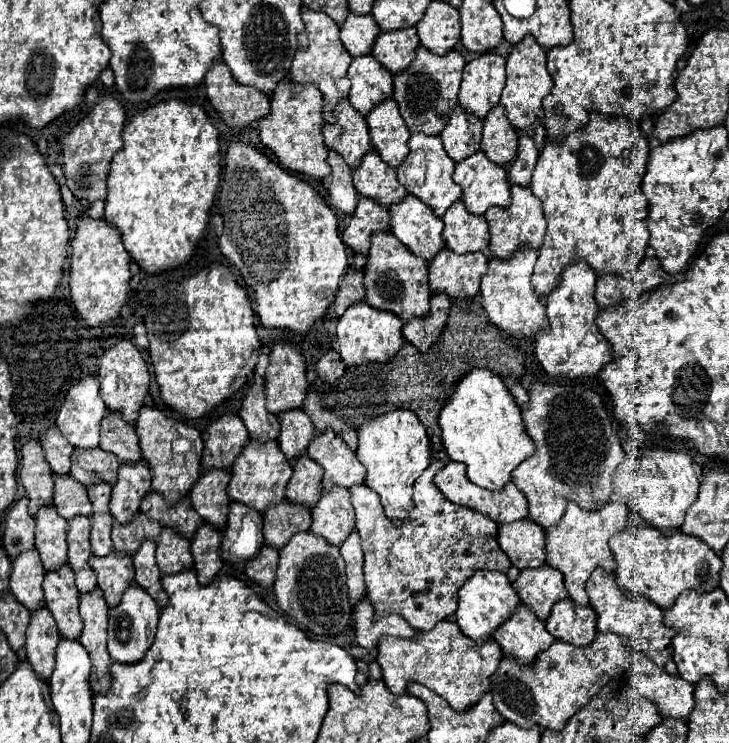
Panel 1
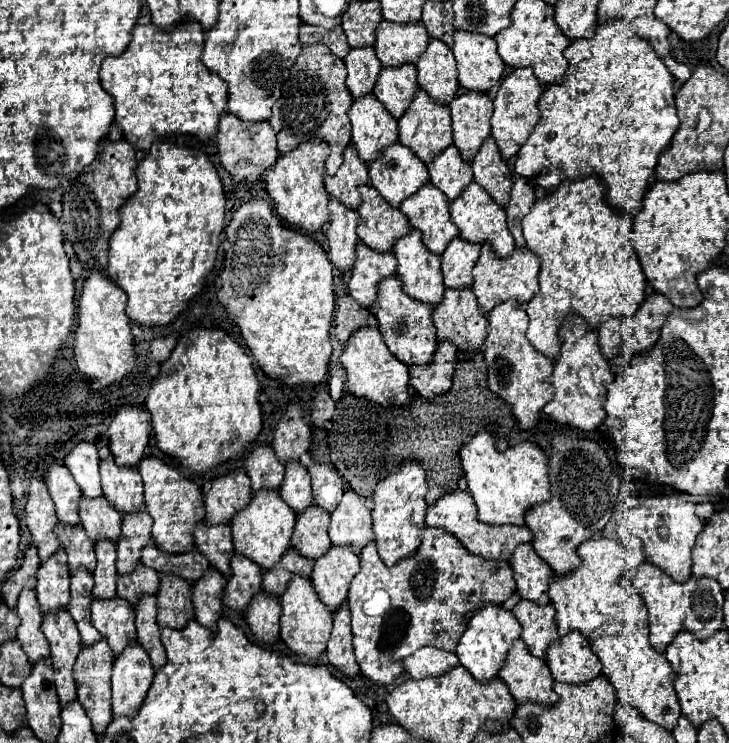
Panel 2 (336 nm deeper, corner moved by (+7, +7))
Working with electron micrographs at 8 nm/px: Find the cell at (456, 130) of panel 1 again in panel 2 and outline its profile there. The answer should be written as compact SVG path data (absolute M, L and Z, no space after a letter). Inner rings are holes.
M454 146L446 148L432 164L428 164L430 182L436 184L438 190L442 190L448 200L456 200L460 192L468 188L468 184L474 180L472 168L468 162L464 162Z

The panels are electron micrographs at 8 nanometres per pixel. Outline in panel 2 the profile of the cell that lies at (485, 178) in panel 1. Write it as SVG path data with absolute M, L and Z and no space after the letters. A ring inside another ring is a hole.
M472 182L464 194L460 198L456 198L450 204L450 214L452 214L452 222L458 226L460 230L460 238L468 240L472 244L484 244L488 242L492 246L492 252L500 258L508 258L514 252L514 238L506 226L506 212L504 208L500 208L486 192L484 188L480 188L476 182Z

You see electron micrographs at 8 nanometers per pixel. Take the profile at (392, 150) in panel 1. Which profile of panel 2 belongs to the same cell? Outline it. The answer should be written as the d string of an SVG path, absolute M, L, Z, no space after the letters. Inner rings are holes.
M396 142L370 164L370 180L390 206L400 208L406 198L430 182L430 176L426 164Z

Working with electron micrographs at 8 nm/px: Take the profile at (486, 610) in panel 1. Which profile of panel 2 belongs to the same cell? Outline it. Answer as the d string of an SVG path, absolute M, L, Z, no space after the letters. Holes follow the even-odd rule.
M484 604L482 608L476 610L476 614L470 618L470 624L466 632L460 638L460 644L456 648L456 656L460 658L460 664L482 684L494 680L512 648L512 642L520 638L520 624L514 618L512 612L494 606L494 604Z

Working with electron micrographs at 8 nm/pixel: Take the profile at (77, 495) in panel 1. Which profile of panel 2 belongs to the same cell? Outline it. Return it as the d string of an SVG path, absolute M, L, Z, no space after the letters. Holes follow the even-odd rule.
M58 524L56 536L68 554L70 572L76 572L78 568L86 568L88 572L94 572L94 568L96 568L94 546L92 546L92 542L88 542L88 536L82 530L82 526L68 528L64 524Z

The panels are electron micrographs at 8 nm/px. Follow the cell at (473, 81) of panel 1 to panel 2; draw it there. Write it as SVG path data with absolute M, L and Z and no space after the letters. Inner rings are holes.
M466 92L450 104L454 146L462 160L472 162L482 142L490 136L492 100L484 92Z

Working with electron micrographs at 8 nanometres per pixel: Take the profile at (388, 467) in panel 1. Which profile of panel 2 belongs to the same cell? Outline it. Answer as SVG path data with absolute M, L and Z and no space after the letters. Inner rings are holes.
M402 464L400 468L392 470L384 480L380 480L374 488L374 510L372 510L372 528L376 534L376 546L378 546L378 554L382 558L382 562L392 568L398 560L406 560L408 556L414 556L422 536L420 530L424 528L424 516L426 516L426 476L424 470L420 468L420 464Z

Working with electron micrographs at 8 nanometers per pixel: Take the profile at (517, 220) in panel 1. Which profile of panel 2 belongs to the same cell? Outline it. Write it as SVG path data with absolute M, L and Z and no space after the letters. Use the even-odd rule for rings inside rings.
M488 244L482 246L480 250L480 260L474 268L474 284L472 284L472 292L478 298L478 308L482 314L488 314L494 306L506 302L506 300L516 300L518 306L526 306L538 292L538 268L540 260L528 250L520 250L516 248L512 252L512 256L508 260L496 258L492 256L492 250L488 248Z

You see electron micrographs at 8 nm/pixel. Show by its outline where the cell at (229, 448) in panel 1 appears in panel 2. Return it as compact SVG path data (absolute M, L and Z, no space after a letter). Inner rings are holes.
M232 470L226 476L214 478L206 494L206 524L230 524L242 508L252 500L250 480L244 470Z

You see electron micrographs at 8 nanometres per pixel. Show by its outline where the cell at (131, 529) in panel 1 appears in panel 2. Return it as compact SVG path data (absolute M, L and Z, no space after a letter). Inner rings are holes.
M136 568L132 576L118 576L118 596L136 606L140 598L158 594L160 588L160 576L152 572L152 568Z

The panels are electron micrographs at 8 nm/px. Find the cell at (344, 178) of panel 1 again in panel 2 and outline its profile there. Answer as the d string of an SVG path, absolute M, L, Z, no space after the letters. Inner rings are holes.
M330 200L330 222L326 224L326 234L328 234L328 260L334 264L338 272L348 272L354 266L356 260L356 246L358 246L358 236L356 236L356 226L358 226L358 214L344 208L338 200Z

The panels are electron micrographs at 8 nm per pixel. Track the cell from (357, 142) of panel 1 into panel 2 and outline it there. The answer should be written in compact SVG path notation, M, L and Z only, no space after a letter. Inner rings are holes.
M352 146L346 148L344 152L344 162L340 166L340 170L336 172L336 176L328 176L324 178L328 196L340 200L346 208L350 210L358 210L362 200L358 194L358 186L368 184L368 168L366 164L356 156L356 150Z

